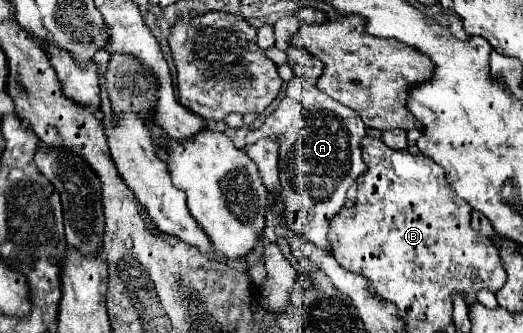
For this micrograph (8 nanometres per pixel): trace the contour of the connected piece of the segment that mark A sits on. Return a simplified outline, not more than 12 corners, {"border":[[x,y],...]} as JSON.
{"border":[[296,65],[254,143],[280,135],[284,225],[332,251],[330,221],[368,169],[356,111]]}

